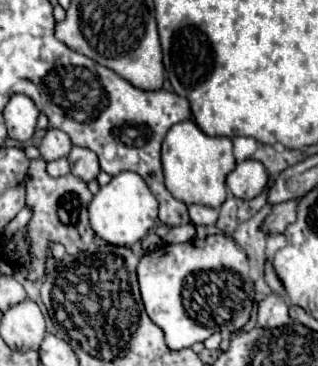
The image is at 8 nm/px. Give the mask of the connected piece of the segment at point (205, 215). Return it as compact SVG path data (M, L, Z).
M191 204L191 206L189 206L189 216L191 216L191 222L193 222L193 224L209 226L209 224L215 224L215 222L217 222L219 210L213 210L213 208L209 208L209 206Z

